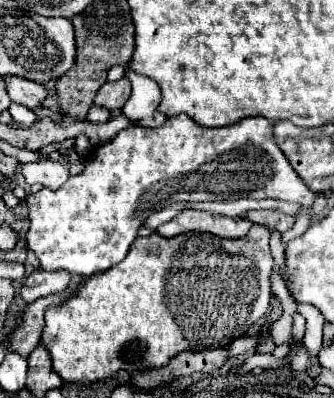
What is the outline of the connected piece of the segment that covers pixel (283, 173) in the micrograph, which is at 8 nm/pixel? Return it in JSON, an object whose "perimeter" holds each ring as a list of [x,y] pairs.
{"perimeter":[[[186,114],[168,118],[166,124],[158,126],[158,128],[144,128],[144,126],[138,126],[138,124],[130,124],[128,128],[124,128],[122,132],[118,132],[118,136],[114,140],[110,140],[108,144],[102,144],[100,148],[96,148],[96,152],[92,154],[90,162],[86,162],[86,168],[84,168],[82,174],[70,176],[68,182],[62,188],[54,190],[54,192],[48,190],[48,188],[44,188],[44,190],[40,190],[36,194],[30,194],[26,198],[28,208],[30,208],[30,214],[28,214],[30,228],[28,228],[28,234],[26,234],[26,244],[28,244],[30,250],[34,250],[38,254],[40,266],[44,270],[64,268],[64,270],[68,270],[70,274],[76,274],[76,276],[92,276],[92,274],[110,270],[112,266],[116,266],[118,262],[122,262],[124,256],[128,254],[130,244],[136,240],[136,232],[142,226],[142,222],[154,210],[162,210],[162,208],[166,208],[166,206],[170,206],[174,202],[226,202],[226,200],[240,200],[240,198],[254,198],[254,200],[260,200],[260,198],[278,198],[278,200],[286,200],[286,202],[296,202],[300,206],[312,206],[314,192],[304,186],[304,182],[300,180],[300,176],[288,164],[288,160],[282,154],[282,150],[276,146],[274,136],[270,132],[272,132],[272,122],[266,120],[266,118],[262,118],[262,116],[244,118],[242,122],[236,122],[234,126],[224,126],[224,128],[202,128],[192,118],[186,118]]]}

